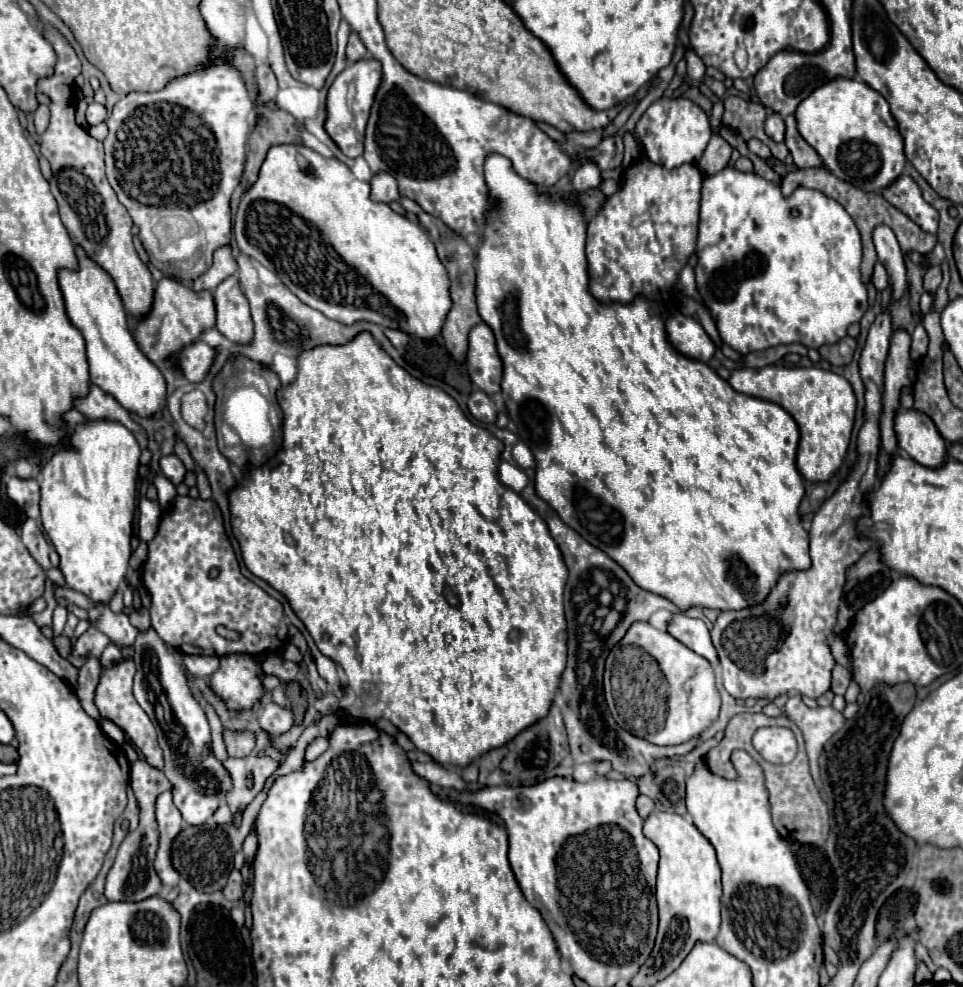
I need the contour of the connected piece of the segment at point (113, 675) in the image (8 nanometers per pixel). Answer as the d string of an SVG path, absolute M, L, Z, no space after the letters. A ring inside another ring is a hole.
M121 659L121 661L113 663L111 667L103 667L101 677L99 677L99 685L95 689L95 705L97 705L103 719L113 721L141 749L141 753L145 755L145 761L149 765L153 765L155 769L163 769L163 751L157 743L157 731L153 727L151 719L147 717L147 713L135 701L133 691L131 691L133 675L135 675L133 659Z

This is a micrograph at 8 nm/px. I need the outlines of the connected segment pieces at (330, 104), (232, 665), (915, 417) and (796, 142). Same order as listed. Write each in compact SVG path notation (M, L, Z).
M365 57L355 65L347 65L339 77L335 77L333 85L327 91L327 119L325 131L335 141L335 145L343 151L343 155L355 159L363 155L363 135L367 125L367 113L371 109L371 101L375 99L375 89L379 87L379 63Z
M233 653L233 655L221 657L221 667L209 677L209 685L217 691L217 695L221 695L227 701L227 705L231 709L239 711L239 709L251 707L257 699L263 697L263 687L261 687L259 673L261 673L261 665L255 663L249 655Z
M897 409L893 429L897 435L897 445L921 465L943 465L947 459L945 455L945 441L939 437L933 421L915 409Z
M785 117L785 145L789 147L793 161L797 167L821 167L827 169L825 163L821 161L821 157L817 155L817 151L799 135L797 130L797 122L795 117Z

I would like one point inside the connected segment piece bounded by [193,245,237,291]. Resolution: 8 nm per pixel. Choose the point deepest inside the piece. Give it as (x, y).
(224, 265)

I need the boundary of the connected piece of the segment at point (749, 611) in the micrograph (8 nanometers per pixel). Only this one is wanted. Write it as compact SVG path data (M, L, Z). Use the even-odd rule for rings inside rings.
M879 313L875 323L871 325L867 333L865 347L861 351L859 359L859 375L865 385L865 423L857 435L857 461L851 467L847 479L839 485L839 489L823 503L823 507L815 513L811 529L809 529L809 555L811 555L811 567L807 571L785 571L779 575L777 585L769 591L767 599L759 605L751 605L739 611L721 611L713 629L713 645L719 651L721 659L721 671L723 671L723 685L735 699L747 699L747 697L761 697L773 701L775 697L797 691L805 697L817 699L831 687L831 669L835 665L829 645L825 643L827 635L835 627L835 613L839 607L839 597L843 591L845 581L845 569L847 565L853 565L869 547L869 539L859 539L855 531L855 519L867 513L867 501L865 495L875 487L877 483L877 459L881 449L881 431L879 431L879 417L881 417L881 395L883 395L883 367L889 351L889 341L893 335L893 325L889 315Z

